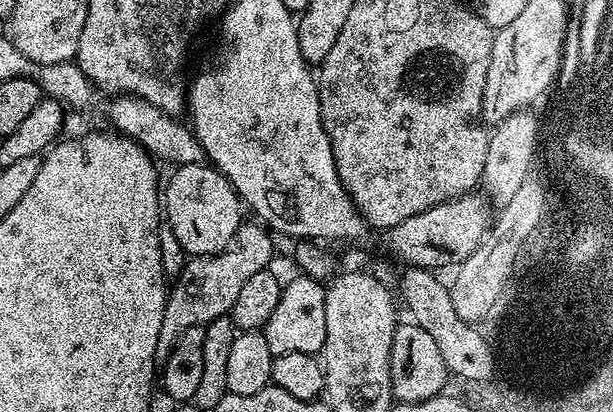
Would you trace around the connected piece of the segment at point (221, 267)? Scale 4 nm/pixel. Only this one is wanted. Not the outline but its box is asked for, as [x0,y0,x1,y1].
[156,220,275,364]

